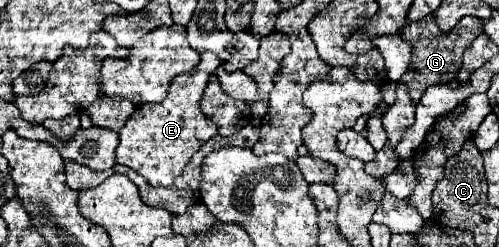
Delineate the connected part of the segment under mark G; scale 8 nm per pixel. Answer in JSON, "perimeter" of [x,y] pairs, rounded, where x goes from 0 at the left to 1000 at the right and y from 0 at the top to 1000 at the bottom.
{"perimeter":[[[932,65],[912,105],[908,154],[904,146],[884,146],[884,154],[856,162],[856,154],[844,154],[844,81],[812,97],[812,113],[804,121],[804,154],[812,154],[816,170],[828,170],[828,219],[824,219],[820,283],[804,308],[804,332],[812,332],[812,348],[820,348],[820,389],[828,397],[828,421],[836,421],[844,405],[844,389],[852,381],[852,364],[860,348],[868,348],[868,340],[900,340],[904,324],[916,316],[916,291],[924,275],[924,227],[940,194],[940,178],[968,130],[964,105],[968,105],[968,89],[960,73]]]}

